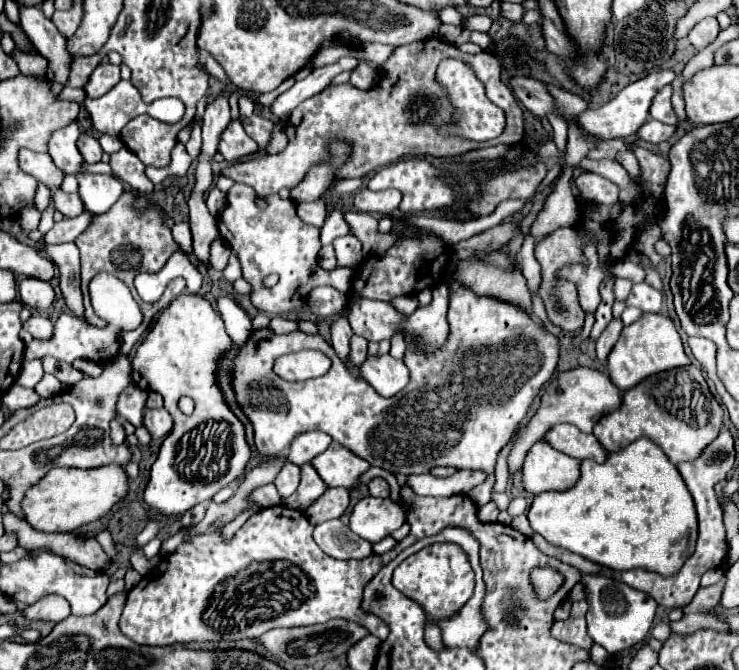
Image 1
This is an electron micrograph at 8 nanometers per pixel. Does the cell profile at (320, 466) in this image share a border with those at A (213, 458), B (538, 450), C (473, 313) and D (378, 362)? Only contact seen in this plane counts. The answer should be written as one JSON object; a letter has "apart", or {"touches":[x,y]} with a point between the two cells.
{"A":"apart","B":"apart","C":{"touches":[351,451]},"D":"apart"}

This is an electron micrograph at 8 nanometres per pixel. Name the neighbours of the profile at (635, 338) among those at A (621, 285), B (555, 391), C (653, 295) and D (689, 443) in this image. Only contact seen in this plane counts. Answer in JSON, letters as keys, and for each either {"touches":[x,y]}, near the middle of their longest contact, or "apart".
{"A":"apart","B":{"touches":[612,381]},"C":{"touches":[651,312]},"D":{"touches":[654,373]}}

